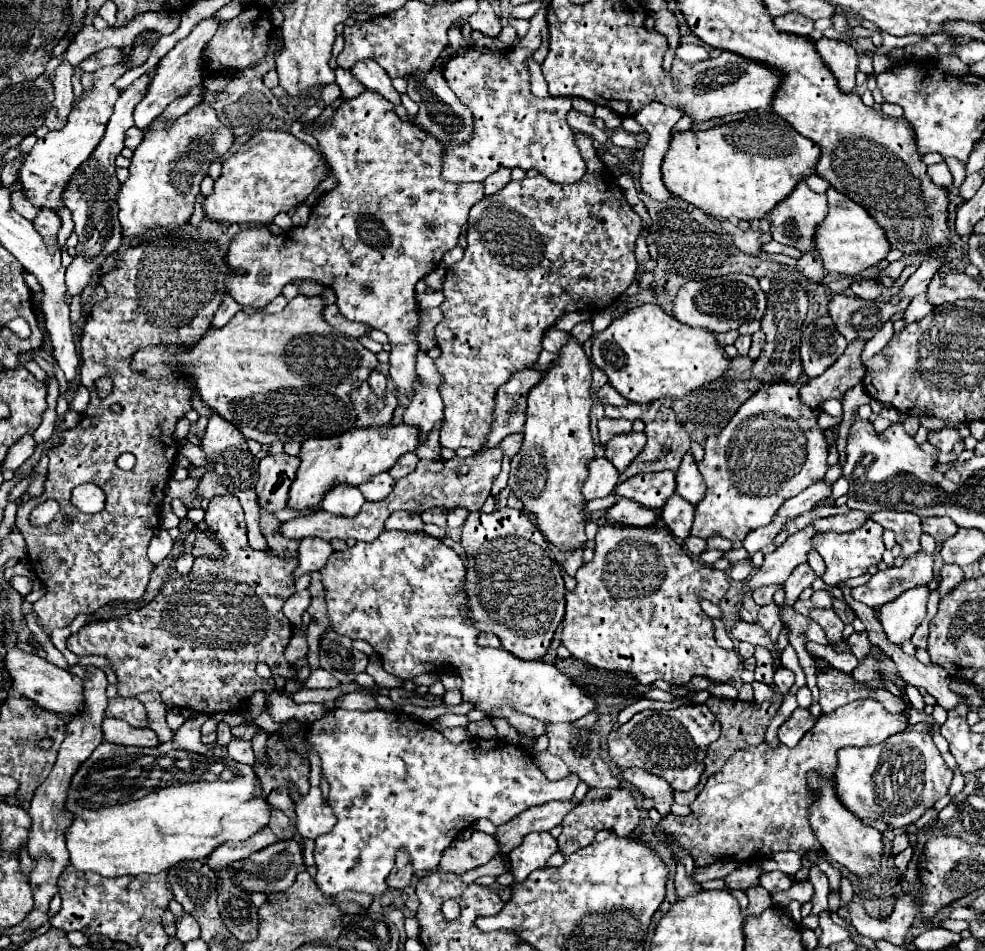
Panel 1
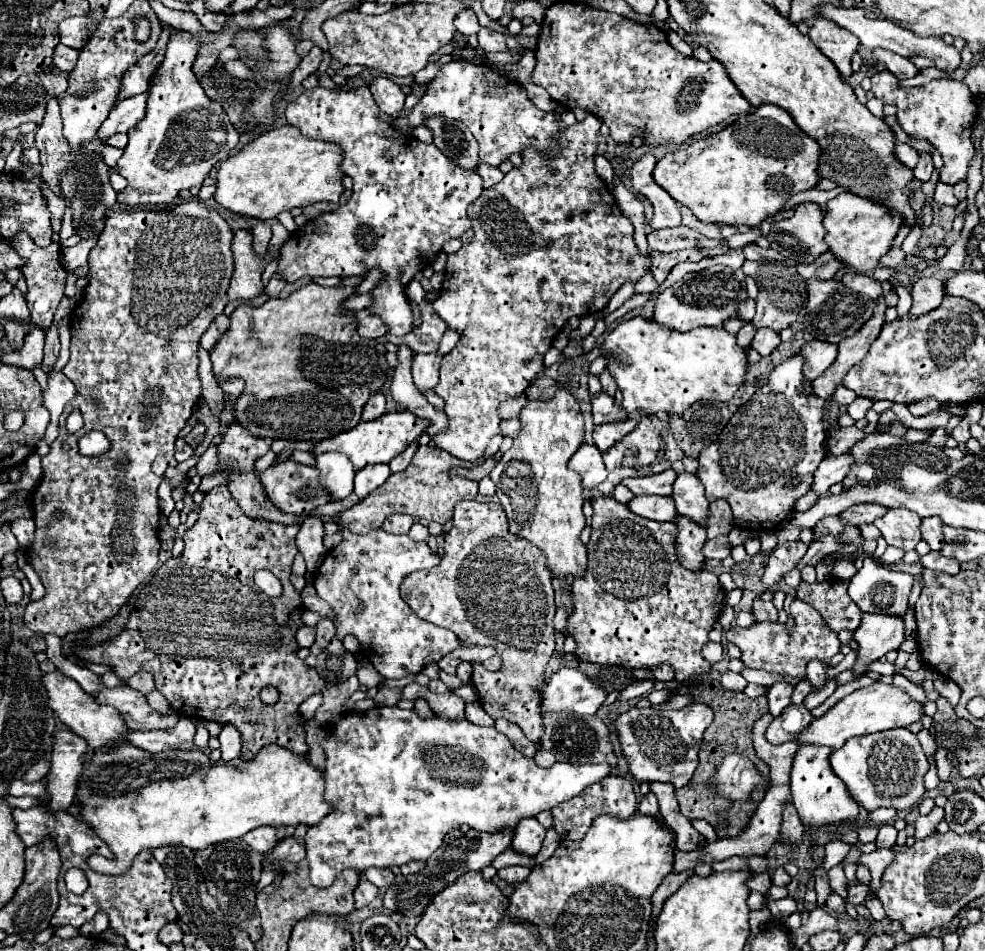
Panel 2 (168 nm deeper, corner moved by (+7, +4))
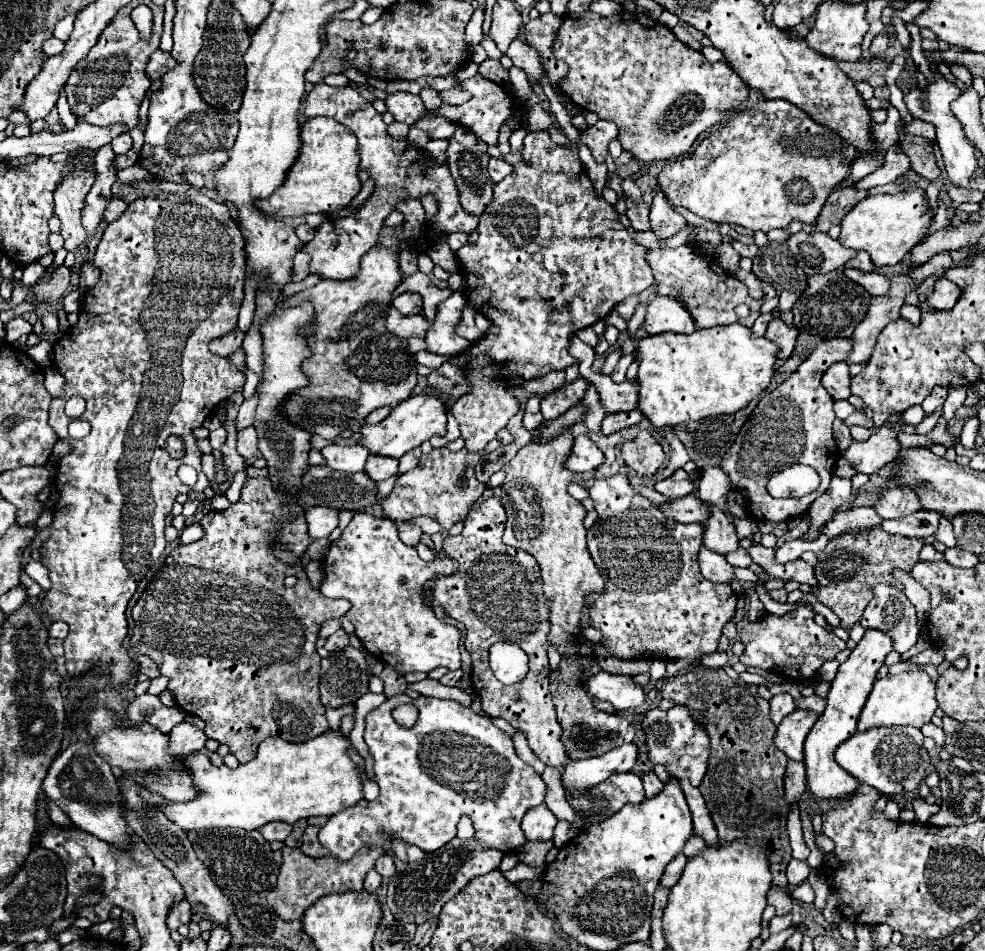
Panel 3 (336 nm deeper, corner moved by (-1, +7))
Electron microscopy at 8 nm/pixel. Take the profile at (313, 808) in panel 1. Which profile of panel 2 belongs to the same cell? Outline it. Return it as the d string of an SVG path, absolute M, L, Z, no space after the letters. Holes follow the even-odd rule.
M121 745L111 751L95 751L91 763L83 767L81 785L77 789L81 817L91 825L91 829L113 849L115 859L105 859L99 855L89 857L89 865L97 873L121 875L125 873L135 855L147 849L163 845L185 845L193 851L205 849L213 843L239 839L251 829L261 825L317 825L325 815L331 813L331 805L325 801L323 773L309 761L309 757L299 757L279 745L265 745L255 759L243 761L211 761L203 751L163 751L151 755L133 745Z

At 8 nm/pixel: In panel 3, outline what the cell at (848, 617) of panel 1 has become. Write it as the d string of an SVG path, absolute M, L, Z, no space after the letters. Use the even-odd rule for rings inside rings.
M881 526L859 532L857 536L839 536L837 540L829 540L823 552L817 554L819 562L815 566L815 578L817 586L811 588L813 596L829 606L841 620L841 628L849 630L853 624L857 624L863 616L865 606L871 600L869 586L879 582L891 582L901 588L901 584L891 576L893 568L901 568L911 572L913 564L919 562L919 550L925 542L913 540L897 534L887 534L881 530Z

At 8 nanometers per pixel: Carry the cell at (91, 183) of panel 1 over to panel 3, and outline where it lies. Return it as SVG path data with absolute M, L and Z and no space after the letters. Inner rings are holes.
M155 50L149 58L149 64L147 64L147 76L151 82L157 82L169 68L173 68L173 56L169 52L163 52L163 50Z

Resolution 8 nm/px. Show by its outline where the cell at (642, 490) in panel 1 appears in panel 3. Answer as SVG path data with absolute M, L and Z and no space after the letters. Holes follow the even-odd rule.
M677 470L673 476L657 482L655 490L667 498L681 498L681 496L691 494L695 490L695 484L689 480L685 470Z

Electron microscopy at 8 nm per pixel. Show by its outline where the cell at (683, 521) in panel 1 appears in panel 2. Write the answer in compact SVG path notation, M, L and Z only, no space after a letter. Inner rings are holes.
M681 515L677 517L677 527L679 527L679 535L677 535L675 549L677 549L679 563L691 571L705 569L705 557L701 551L703 545L707 543L705 529Z

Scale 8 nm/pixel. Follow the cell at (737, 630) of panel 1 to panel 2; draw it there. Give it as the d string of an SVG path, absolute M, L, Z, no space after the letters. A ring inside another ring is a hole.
M799 599L793 601L791 617L795 621L793 629L787 629L787 625L781 625L781 623L755 623L745 629L733 625L725 633L725 637L741 649L741 661L745 663L745 667L775 671L781 675L803 677L809 661L831 659L833 655L839 653L841 643L839 643L837 635L827 627L827 623L821 619L821 615L807 603L803 603Z

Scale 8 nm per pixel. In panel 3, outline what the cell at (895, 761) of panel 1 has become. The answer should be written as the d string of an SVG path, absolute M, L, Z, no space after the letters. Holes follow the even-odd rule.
M889 726L869 728L865 734L853 734L835 752L837 764L855 776L859 782L873 786L879 794L895 796L903 792L915 792L927 778L931 758L923 746L923 734L915 726Z

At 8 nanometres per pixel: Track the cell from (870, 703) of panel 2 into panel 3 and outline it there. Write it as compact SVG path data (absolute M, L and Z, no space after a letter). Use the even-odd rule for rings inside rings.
M911 670L911 672L901 672L895 676L885 676L881 680L875 680L873 690L861 710L859 722L857 722L857 732L865 732L867 728L877 728L877 726L895 726L895 724L911 724L921 728L931 720L931 716L937 710L937 700L935 700L935 684L923 670Z

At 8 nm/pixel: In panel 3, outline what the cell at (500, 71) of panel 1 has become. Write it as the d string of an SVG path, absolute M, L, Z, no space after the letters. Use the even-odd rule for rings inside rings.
M475 74L473 78L469 80L463 80L461 82L461 88L471 92L471 98L461 104L461 106L451 106L451 104L441 104L437 110L433 112L425 112L423 118L429 118L429 116L443 116L455 124L461 124L461 126L467 126L469 130L473 130L483 142L487 142L489 146L497 146L497 138L499 138L499 132L501 128L505 126L505 122L515 114L513 106L515 106L515 100L509 96L509 92L501 86L501 84L495 84L493 80L489 78L483 78L481 74Z

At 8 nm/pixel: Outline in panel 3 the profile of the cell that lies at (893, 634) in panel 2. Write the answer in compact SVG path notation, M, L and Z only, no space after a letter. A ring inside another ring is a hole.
M867 628L865 636L861 642L855 646L851 656L839 666L839 672L835 680L831 682L831 690L827 696L827 708L811 728L807 740L805 740L805 776L807 776L807 786L809 792L815 800L841 800L841 798L851 798L859 786L859 782L849 776L837 762L835 762L835 750L839 744L849 740L855 734L855 724L857 716L871 692L871 686L877 678L879 668L885 664L887 654L893 650L893 640L889 634L881 630Z

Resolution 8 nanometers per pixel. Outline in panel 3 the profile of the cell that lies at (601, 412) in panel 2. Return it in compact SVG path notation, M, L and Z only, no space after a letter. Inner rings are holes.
M589 372L585 378L591 382L591 386L597 388L601 396L601 404L607 414L629 412L637 408L637 384L635 382L615 384L609 376L595 374L595 372Z

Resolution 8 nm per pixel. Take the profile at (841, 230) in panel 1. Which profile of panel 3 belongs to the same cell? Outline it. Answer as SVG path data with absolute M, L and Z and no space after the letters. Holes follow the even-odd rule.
M905 188L897 194L867 196L843 216L839 242L853 250L865 250L877 268L893 266L901 262L905 254L923 240L925 226L929 226L931 218L933 212L921 188Z

